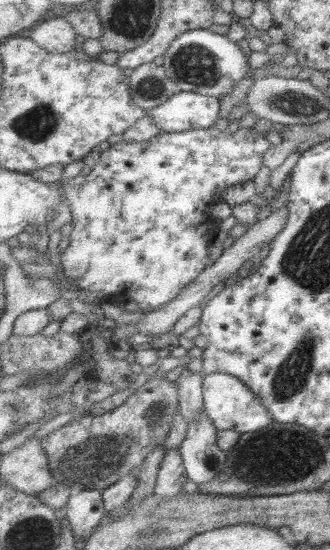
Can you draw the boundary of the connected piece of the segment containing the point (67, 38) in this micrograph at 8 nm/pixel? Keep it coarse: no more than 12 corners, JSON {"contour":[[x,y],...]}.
{"contour":[[49,16],[25,35],[48,52],[78,50],[66,16]]}

